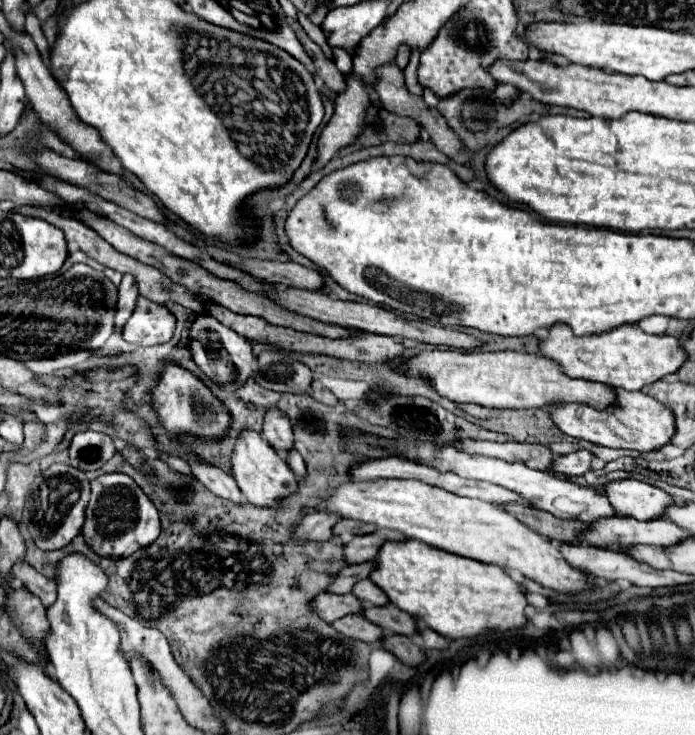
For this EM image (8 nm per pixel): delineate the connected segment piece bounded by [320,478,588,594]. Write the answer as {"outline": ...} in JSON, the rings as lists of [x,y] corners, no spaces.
{"outline":[[[396,478],[346,482],[320,496],[320,510],[332,510],[334,514],[340,514],[340,518],[376,524],[378,530],[398,530],[412,540],[420,540],[452,554],[496,564],[500,568],[514,568],[522,576],[558,592],[574,594],[588,586],[588,576],[568,566],[554,542],[518,522],[502,506],[462,498],[424,482]]]}

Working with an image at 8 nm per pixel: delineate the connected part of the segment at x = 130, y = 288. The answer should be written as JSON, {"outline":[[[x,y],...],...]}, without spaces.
{"outline":[[[124,274],[122,282],[118,286],[118,314],[116,314],[116,328],[122,328],[126,324],[126,320],[130,318],[136,298],[138,298],[138,290],[136,290],[136,280],[132,278],[132,274]]]}

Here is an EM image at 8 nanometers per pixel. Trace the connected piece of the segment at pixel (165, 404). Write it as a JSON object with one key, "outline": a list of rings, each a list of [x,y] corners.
{"outline":[[[174,364],[164,368],[160,384],[152,390],[152,404],[160,414],[160,422],[170,432],[170,436],[176,436],[180,432],[192,432],[198,436],[218,438],[228,428],[230,418],[222,402],[194,374]]]}

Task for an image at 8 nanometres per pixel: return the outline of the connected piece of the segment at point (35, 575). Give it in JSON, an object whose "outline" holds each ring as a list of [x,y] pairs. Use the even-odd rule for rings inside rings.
{"outline":[[[18,562],[12,572],[14,572],[14,578],[18,578],[32,594],[36,594],[44,606],[50,606],[56,600],[56,582],[42,576],[26,562]]]}

